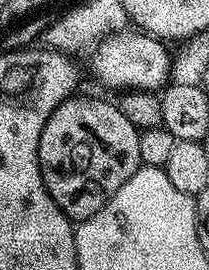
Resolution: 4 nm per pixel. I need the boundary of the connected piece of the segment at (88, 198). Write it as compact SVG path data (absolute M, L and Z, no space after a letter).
M72 95L55 108L41 131L39 166L49 195L53 195L57 207L61 207L66 217L75 223L89 219L89 215L105 207L105 203L121 187L121 183L125 183L139 170L141 150L137 144L138 138L139 130L133 127L133 123L129 123L129 119L125 119L125 115L121 115L118 104L111 102L110 105L99 97Z

